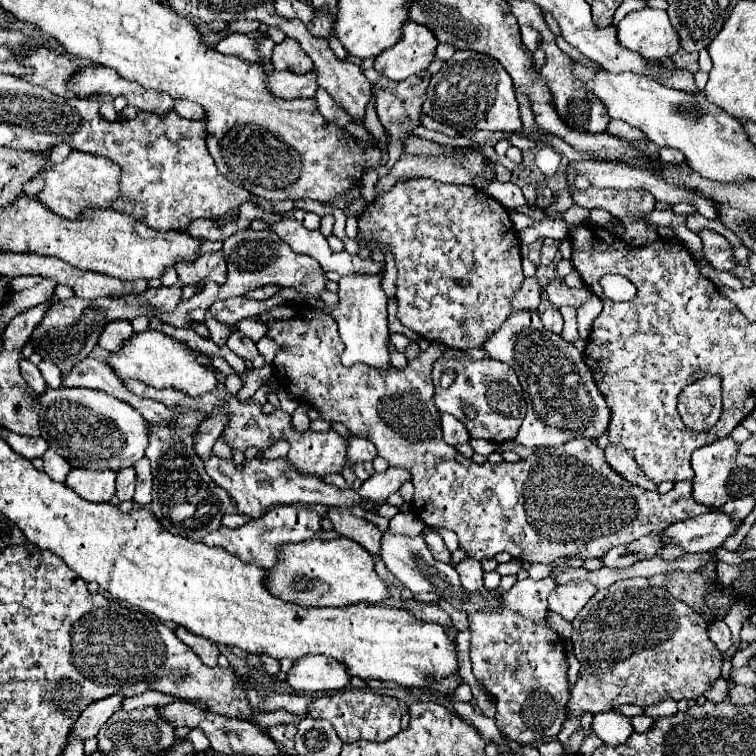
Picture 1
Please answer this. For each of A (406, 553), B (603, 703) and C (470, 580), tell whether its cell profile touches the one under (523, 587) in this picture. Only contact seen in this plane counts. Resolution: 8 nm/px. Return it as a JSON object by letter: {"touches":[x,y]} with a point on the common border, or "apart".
{"A":{"touches":[491,611]},"B":{"touches":[568,700]},"C":"apart"}

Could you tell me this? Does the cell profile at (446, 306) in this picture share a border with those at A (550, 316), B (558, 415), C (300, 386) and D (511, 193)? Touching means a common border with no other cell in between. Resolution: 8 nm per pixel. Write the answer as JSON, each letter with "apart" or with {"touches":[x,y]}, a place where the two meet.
{"A":"apart","B":{"touches":[496,330]},"C":{"touches":[439,343]},"D":{"touches":[497,200]}}

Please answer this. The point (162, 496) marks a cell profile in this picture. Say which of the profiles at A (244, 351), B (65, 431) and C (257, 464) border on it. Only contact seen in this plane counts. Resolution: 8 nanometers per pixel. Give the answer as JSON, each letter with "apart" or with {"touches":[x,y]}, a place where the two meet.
{"A":"apart","B":{"touches":[148,439]},"C":{"touches":[215,482]}}

